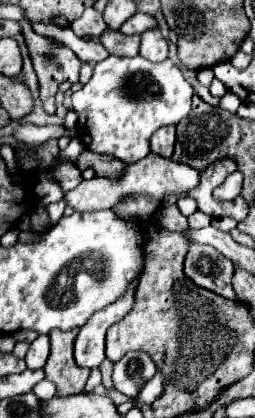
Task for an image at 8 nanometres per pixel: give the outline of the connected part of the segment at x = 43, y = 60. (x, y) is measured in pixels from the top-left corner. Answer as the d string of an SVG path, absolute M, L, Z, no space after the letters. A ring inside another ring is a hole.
M22 18L18 24L22 28L34 70L38 74L42 106L48 114L54 114L54 90L60 82L78 82L80 60L68 46L56 42L50 36L36 34L26 18Z

